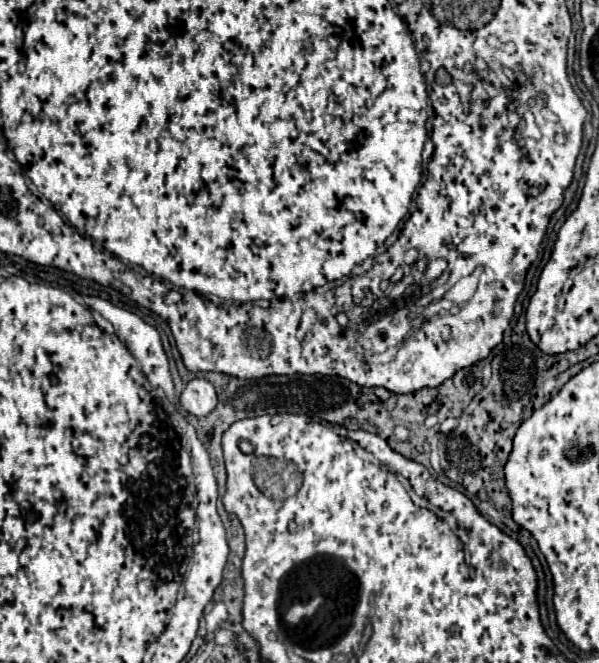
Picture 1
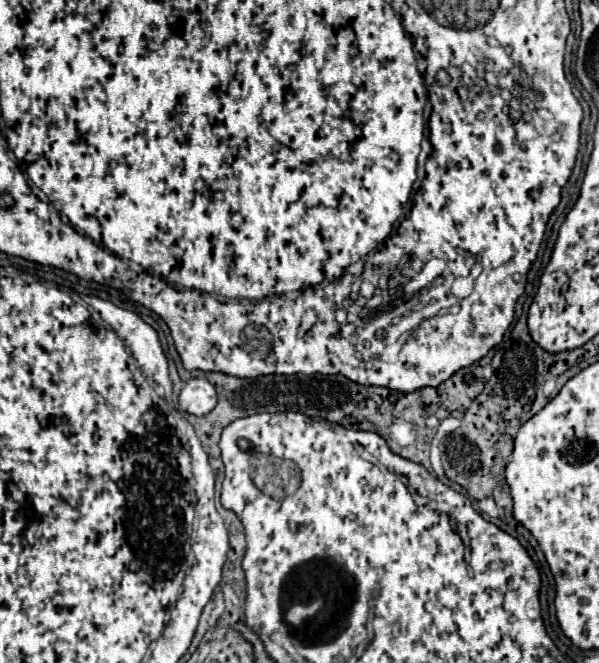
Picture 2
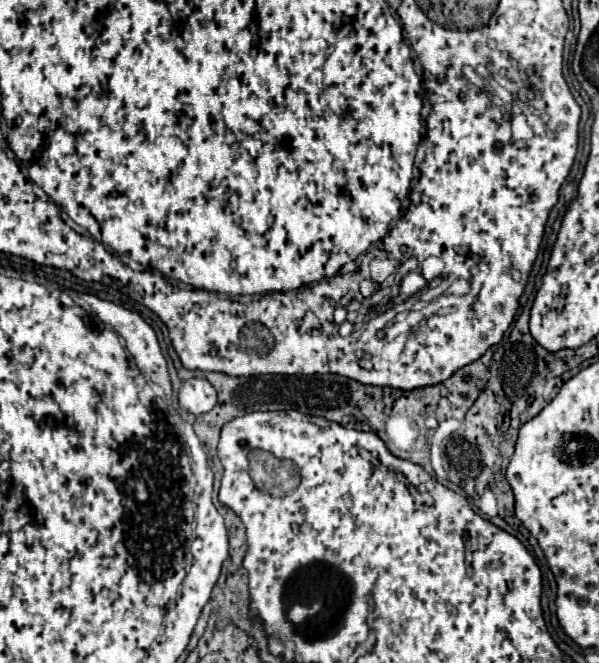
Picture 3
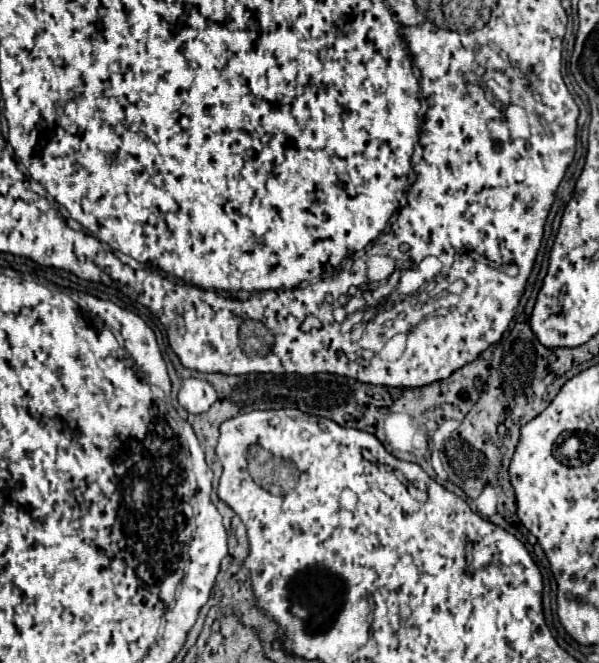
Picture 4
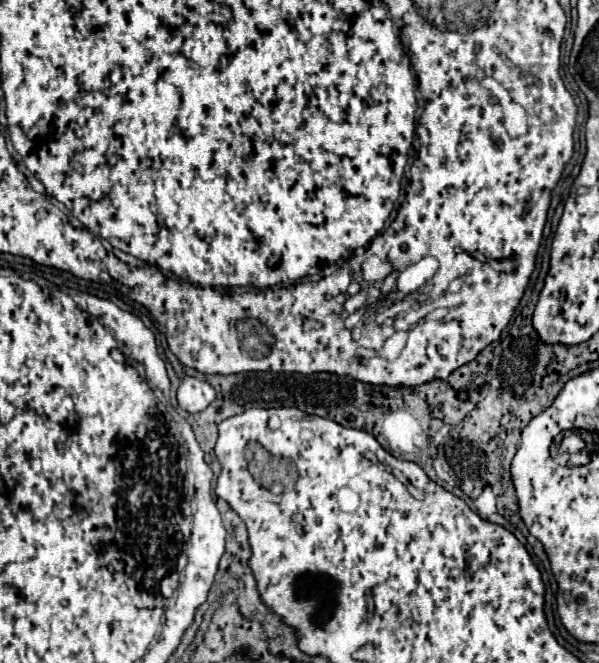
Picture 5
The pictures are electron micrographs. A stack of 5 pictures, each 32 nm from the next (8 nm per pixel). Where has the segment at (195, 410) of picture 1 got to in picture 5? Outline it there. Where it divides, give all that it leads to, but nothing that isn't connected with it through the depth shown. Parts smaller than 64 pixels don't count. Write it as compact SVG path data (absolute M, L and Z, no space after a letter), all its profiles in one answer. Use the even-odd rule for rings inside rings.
M184 378L178 388L178 404L192 414L206 410L214 402L214 398L214 388L200 378Z

